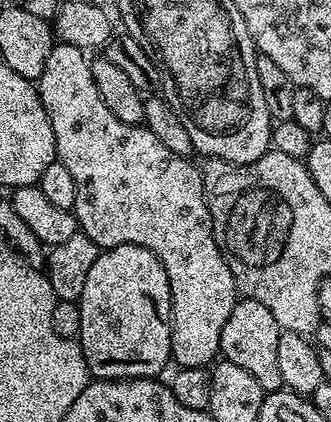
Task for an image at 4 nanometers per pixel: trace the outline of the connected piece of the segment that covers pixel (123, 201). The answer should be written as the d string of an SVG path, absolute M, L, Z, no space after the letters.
M56 42L45 70L37 81L39 97L53 126L55 154L77 182L77 202L73 209L76 225L100 250L122 244L145 246L165 266L171 291L171 358L179 368L207 368L220 355L219 343L225 321L237 302L235 276L228 258L215 241L210 211L207 209L203 174L186 156L173 154L143 124L121 122L113 110L101 102L97 82L93 82L91 60L84 49Z

